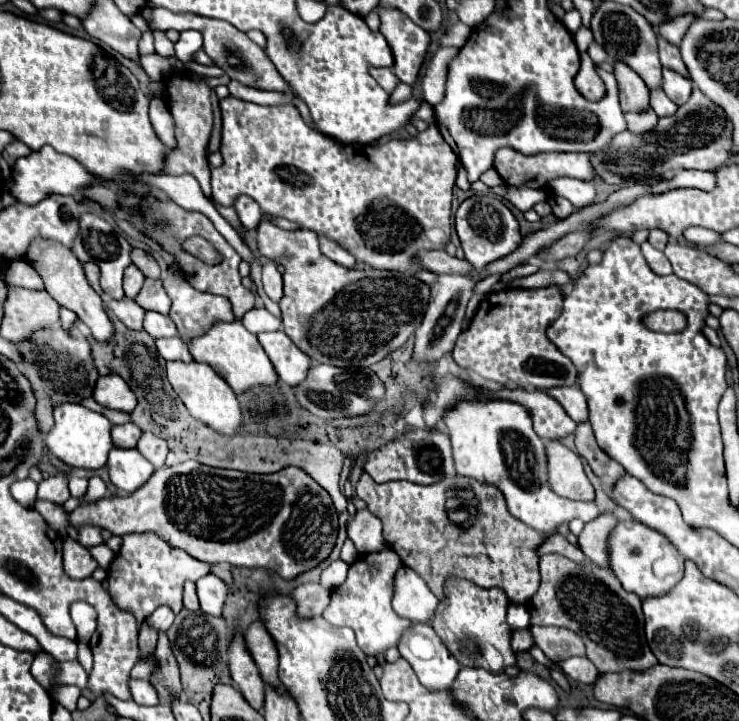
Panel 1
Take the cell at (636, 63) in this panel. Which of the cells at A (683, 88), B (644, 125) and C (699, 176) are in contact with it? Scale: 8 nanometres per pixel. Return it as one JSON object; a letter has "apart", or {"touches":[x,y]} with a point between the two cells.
{"A":{"touches":[662,77]},"B":"apart","C":"apart"}

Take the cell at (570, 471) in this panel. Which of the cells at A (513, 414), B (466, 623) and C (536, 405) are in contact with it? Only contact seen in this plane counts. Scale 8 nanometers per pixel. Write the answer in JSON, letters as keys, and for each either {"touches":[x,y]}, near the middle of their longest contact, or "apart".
{"A":{"touches":[551,486]},"B":"apart","C":{"touches":[554,439]}}

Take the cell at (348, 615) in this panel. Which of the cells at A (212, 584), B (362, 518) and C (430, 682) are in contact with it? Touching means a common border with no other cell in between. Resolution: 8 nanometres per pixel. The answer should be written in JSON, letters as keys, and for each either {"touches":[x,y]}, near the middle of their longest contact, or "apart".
{"A":"apart","B":{"touches":[373,551]},"C":{"touches":[403,634]}}

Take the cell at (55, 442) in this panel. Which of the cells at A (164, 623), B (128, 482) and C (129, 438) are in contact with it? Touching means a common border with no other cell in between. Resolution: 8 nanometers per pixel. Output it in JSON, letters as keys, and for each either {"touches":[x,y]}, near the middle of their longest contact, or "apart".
{"A":"apart","B":{"touches":[108,454]},"C":{"touches":[111,436]}}

